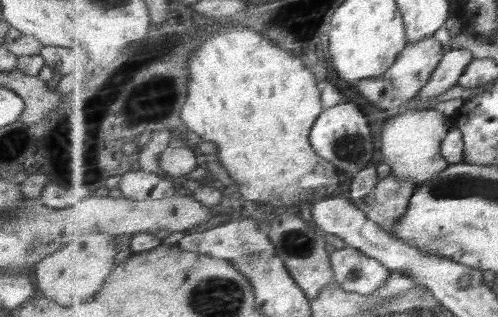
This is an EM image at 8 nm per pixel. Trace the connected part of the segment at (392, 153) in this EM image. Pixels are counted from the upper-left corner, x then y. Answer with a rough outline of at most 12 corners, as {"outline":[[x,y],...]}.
{"outline":[[437,109],[391,117],[381,141],[393,174],[416,191],[451,166],[452,130]]}

